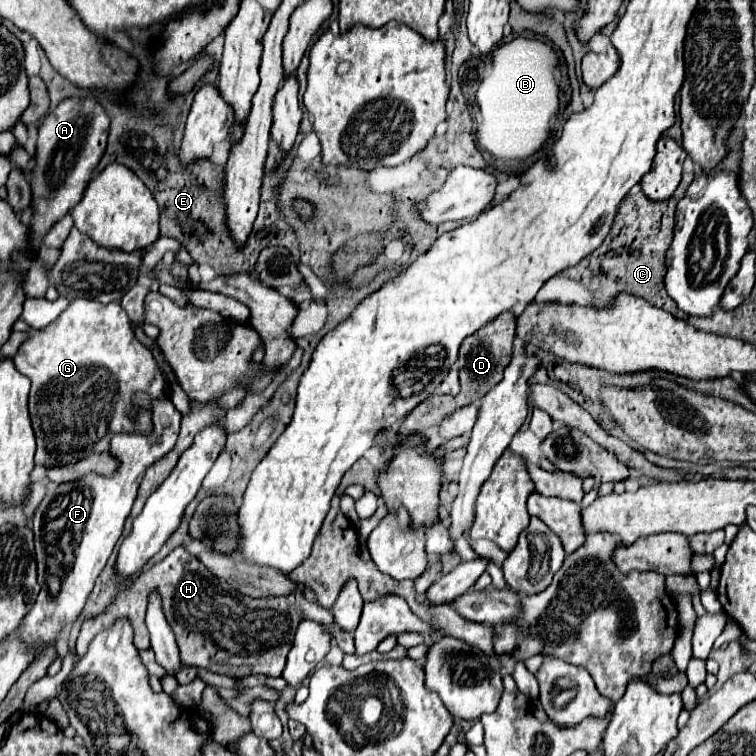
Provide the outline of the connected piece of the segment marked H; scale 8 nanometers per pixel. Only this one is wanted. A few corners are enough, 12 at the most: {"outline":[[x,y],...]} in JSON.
{"outline":[[182,546],[88,618],[118,618],[150,648],[158,592],[180,662],[226,676],[280,676],[302,620],[334,618],[302,592],[250,598]]}

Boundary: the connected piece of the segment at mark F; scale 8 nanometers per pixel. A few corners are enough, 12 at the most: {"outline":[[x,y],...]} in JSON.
{"outline":[[132,396],[110,476],[62,482],[34,512],[42,590],[18,630],[56,642],[122,536],[146,468],[178,440],[168,398]]}

